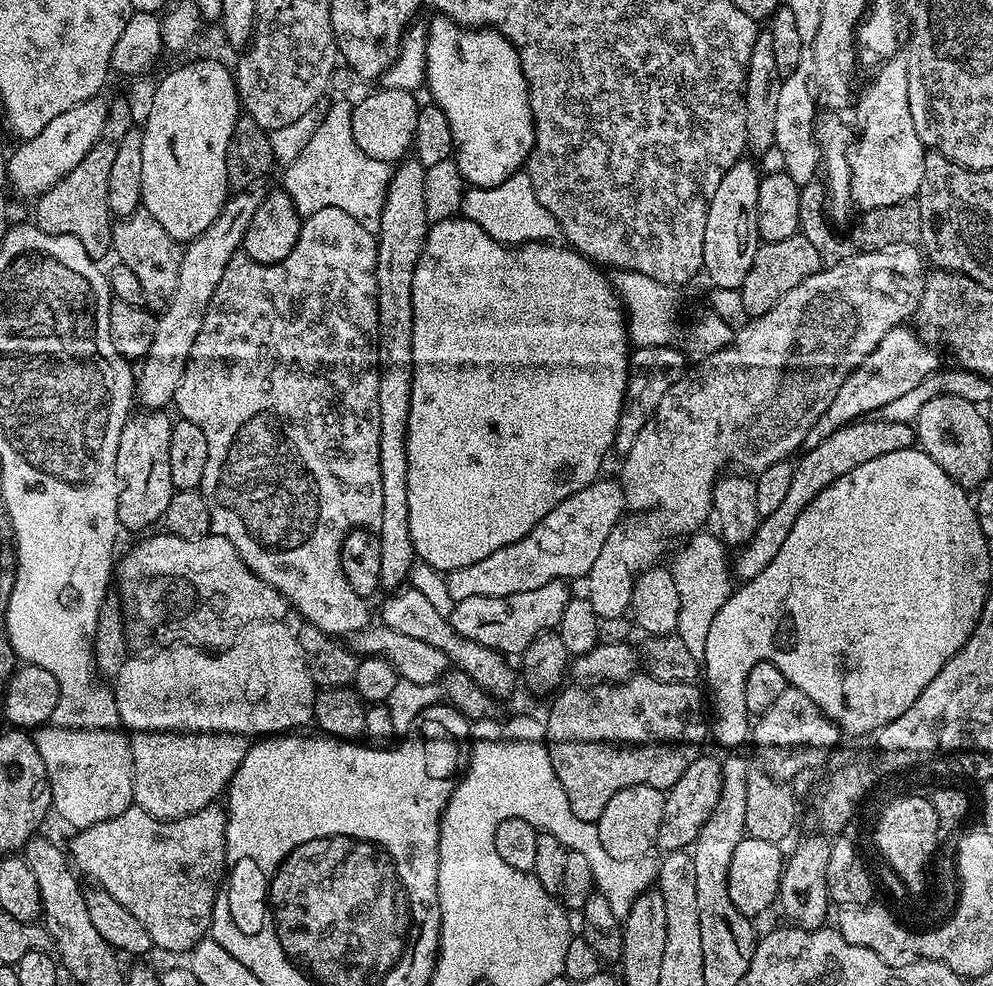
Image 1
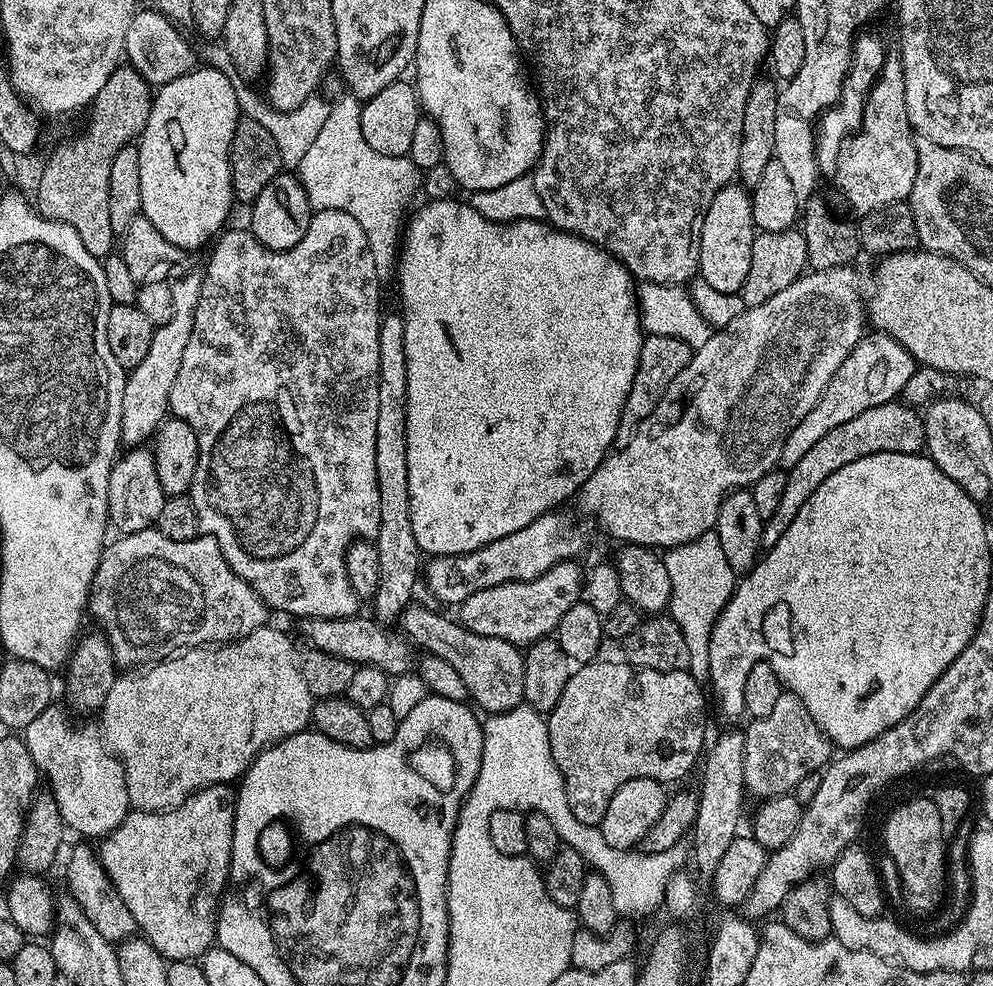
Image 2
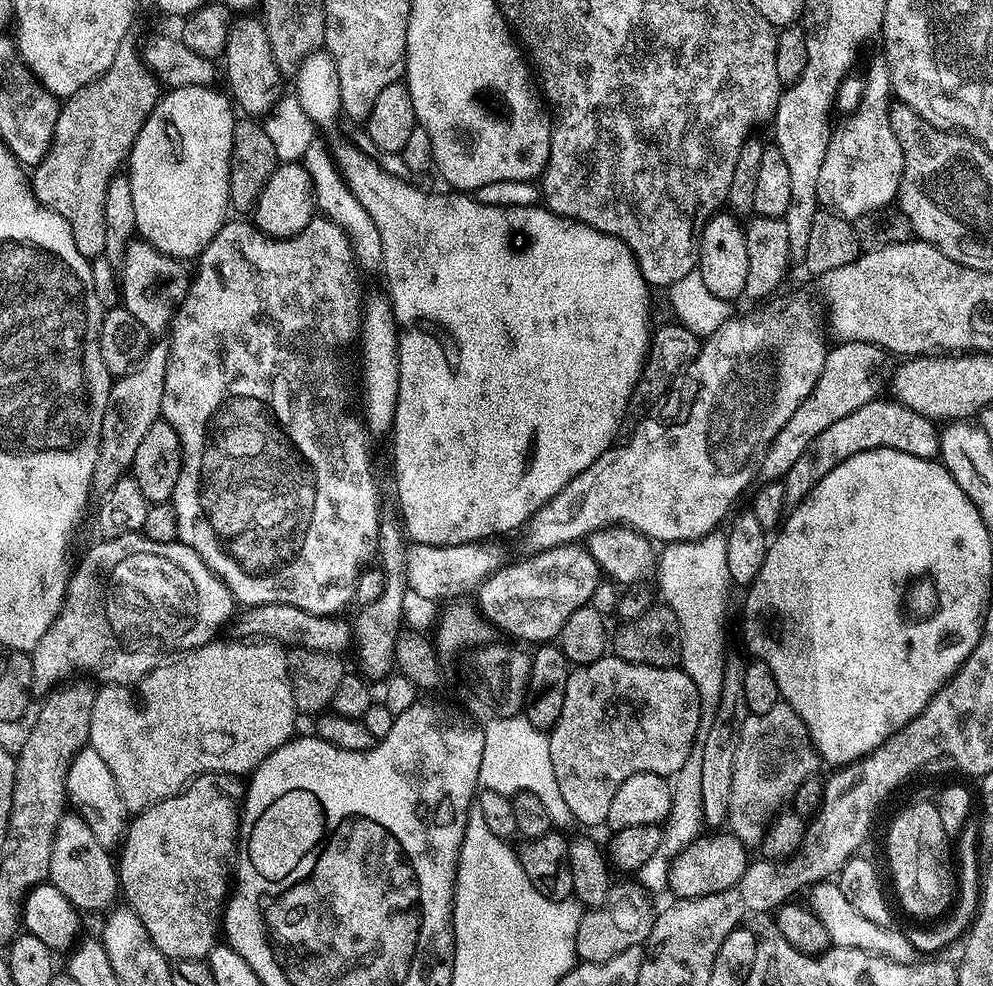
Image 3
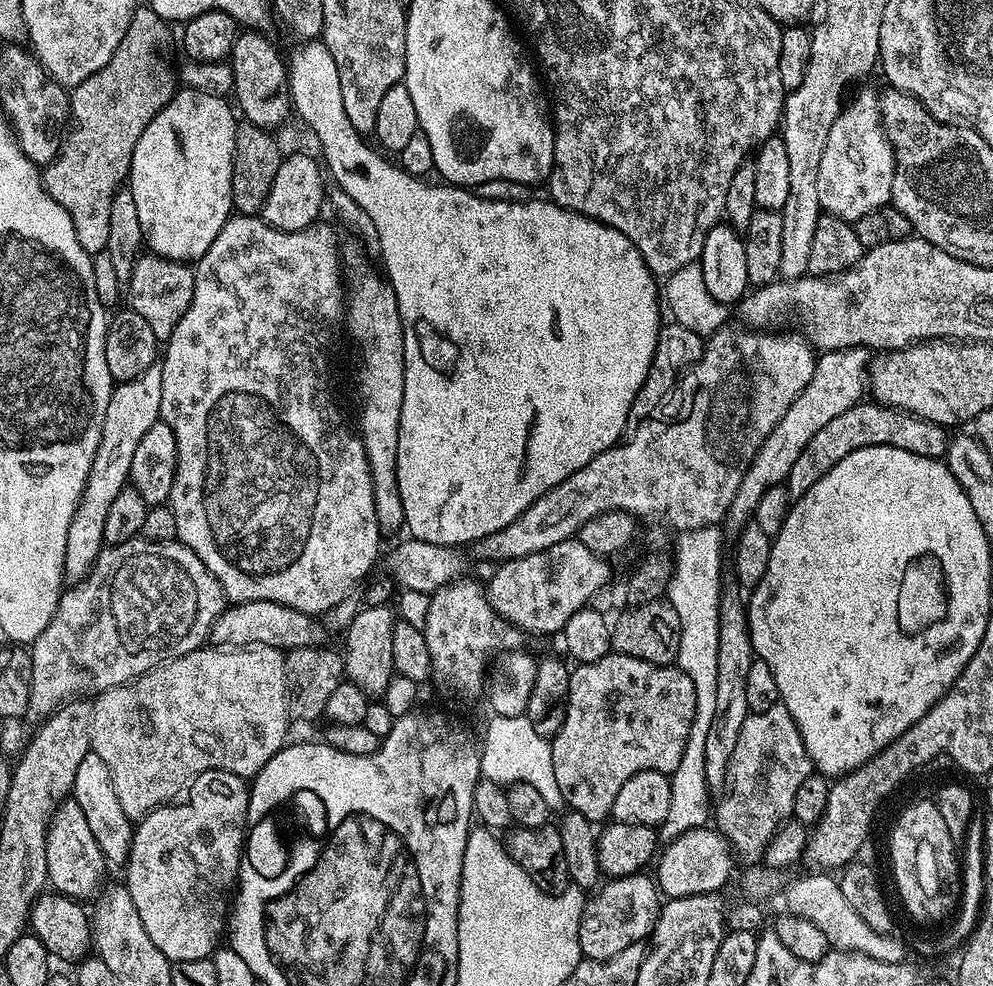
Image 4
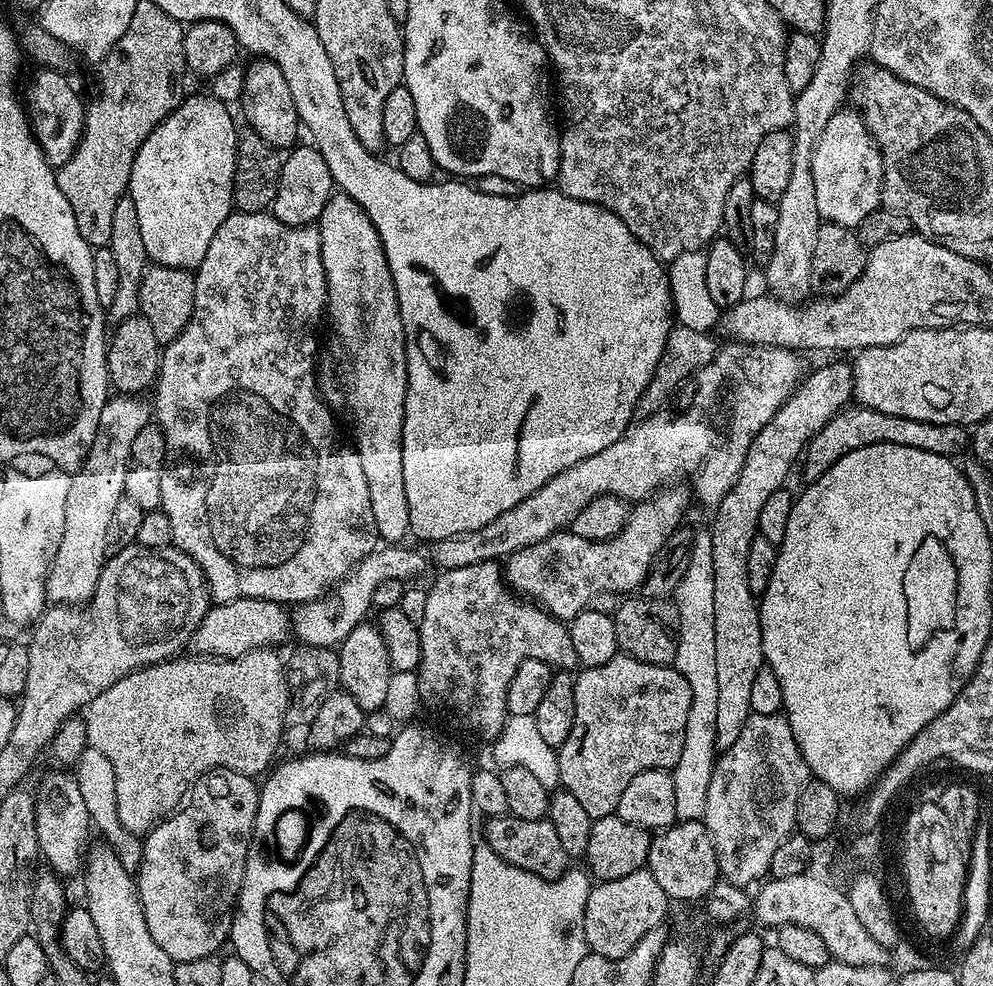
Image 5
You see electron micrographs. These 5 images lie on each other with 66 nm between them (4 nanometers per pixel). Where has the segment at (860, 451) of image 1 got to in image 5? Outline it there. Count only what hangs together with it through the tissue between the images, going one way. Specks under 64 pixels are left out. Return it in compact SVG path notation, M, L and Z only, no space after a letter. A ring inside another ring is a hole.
M845 406L837 416L830 418L830 422L826 422L826 426L819 428L808 441L802 457L805 481L811 482L822 478L822 474L826 474L826 470L830 470L830 466L838 462L838 458L850 454L850 450L858 450L862 446L874 446L875 444L914 446L914 450L930 450L930 454L942 454L949 458L956 458L959 457L958 454L963 448L969 447L970 436L958 424L922 422L914 418L882 414L878 410L869 408Z

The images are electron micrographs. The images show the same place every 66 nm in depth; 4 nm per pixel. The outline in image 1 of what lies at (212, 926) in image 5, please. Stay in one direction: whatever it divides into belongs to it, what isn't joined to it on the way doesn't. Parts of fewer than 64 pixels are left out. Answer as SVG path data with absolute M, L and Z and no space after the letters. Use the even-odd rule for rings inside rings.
M216 802L177 820L159 820L146 814L146 810L133 806L118 814L118 818L79 829L73 835L76 837L72 840L70 860L81 873L84 871L92 879L93 885L104 888L110 898L122 902L122 906L146 926L146 934L150 934L157 949L187 954L199 940L209 935L212 927L214 902L222 891L228 863L227 825L227 811Z

